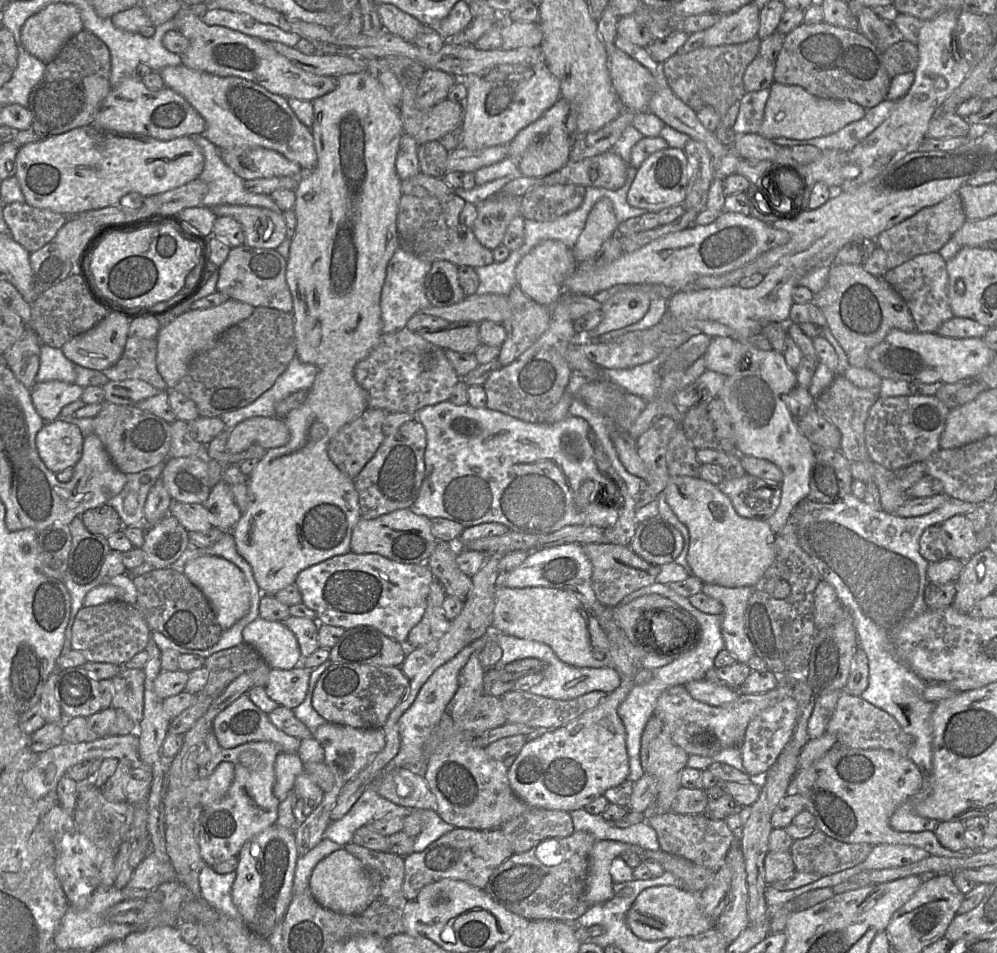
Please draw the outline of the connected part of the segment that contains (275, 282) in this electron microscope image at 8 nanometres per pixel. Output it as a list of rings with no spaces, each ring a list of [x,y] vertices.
[[[244,243],[232,247],[225,262],[219,266],[216,290],[226,294],[229,299],[250,304],[255,308],[263,306],[292,313],[293,300],[286,282],[286,267],[287,260],[277,252],[277,249],[253,248]]]

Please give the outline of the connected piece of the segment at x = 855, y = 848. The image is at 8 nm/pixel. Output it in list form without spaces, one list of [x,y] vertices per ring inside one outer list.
[[[822,831],[795,840],[790,848],[795,871],[822,876],[835,874],[862,863],[870,854],[873,845],[848,844],[837,841]]]

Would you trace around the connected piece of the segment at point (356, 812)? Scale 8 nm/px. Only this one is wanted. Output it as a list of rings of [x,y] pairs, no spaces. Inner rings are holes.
[[[376,780],[366,788],[366,790],[363,792],[363,794],[348,813],[346,813],[341,819],[332,822],[329,825],[324,834],[324,838],[337,843],[340,846],[345,846],[352,842],[353,836],[358,829],[365,827],[386,815],[396,815],[405,818],[414,810],[418,809],[408,809],[406,807],[395,805],[379,795],[377,792]]]

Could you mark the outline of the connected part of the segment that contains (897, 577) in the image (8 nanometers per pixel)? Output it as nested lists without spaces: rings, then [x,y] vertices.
[[[852,492],[837,503],[815,503],[805,499],[800,502],[793,515],[797,518],[797,536],[800,547],[812,559],[823,580],[836,591],[845,610],[851,615],[856,629],[859,646],[864,650],[869,665],[869,684],[861,698],[891,715],[902,730],[914,738],[914,747],[908,758],[922,774],[922,788],[901,804],[890,818],[890,826],[897,832],[920,833],[935,831],[939,821],[921,817],[916,806],[925,799],[930,787],[933,769],[933,725],[932,713],[935,704],[924,700],[923,693],[927,682],[911,670],[897,655],[895,635],[906,622],[923,614],[928,608],[924,593],[930,583],[927,577],[929,562],[919,552],[919,539],[924,530],[933,525],[941,525],[955,515],[966,515],[981,504],[948,497],[945,503],[934,511],[916,517],[900,517],[889,514],[881,508],[874,508],[863,499],[856,498]]]

